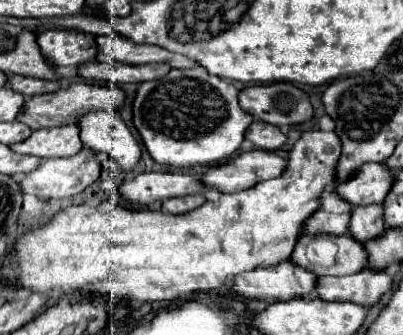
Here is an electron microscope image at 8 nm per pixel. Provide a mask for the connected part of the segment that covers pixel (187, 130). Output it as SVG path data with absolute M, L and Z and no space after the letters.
M194 66L188 70L172 68L164 78L142 82L134 98L134 126L138 128L146 150L150 156L168 168L192 168L210 166L214 162L228 160L242 144L244 132L254 122L238 104L238 90L218 76L208 74L204 66Z

